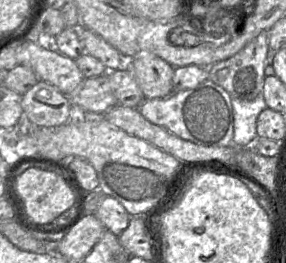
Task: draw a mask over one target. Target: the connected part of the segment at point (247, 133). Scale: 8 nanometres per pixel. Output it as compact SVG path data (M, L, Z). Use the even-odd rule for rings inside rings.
M263 94L253 100L231 97L233 112L233 144L237 147L252 147L258 137L256 124L262 110L267 108Z

